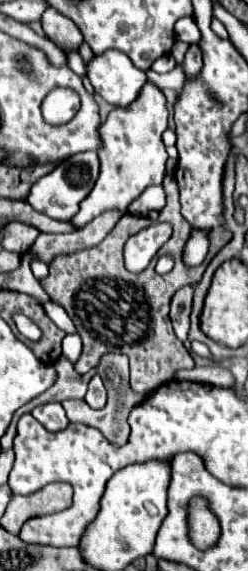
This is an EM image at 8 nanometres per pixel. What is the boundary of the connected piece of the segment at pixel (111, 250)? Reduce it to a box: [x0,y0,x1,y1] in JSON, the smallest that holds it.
[41,174,207,395]

